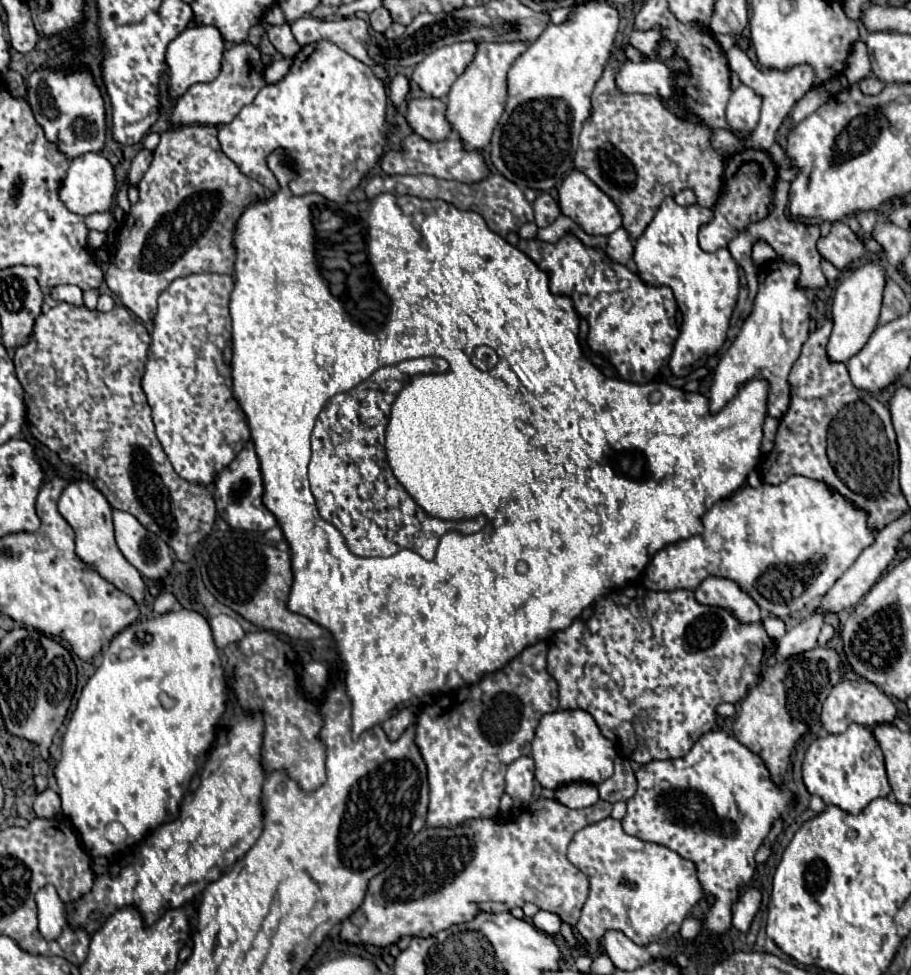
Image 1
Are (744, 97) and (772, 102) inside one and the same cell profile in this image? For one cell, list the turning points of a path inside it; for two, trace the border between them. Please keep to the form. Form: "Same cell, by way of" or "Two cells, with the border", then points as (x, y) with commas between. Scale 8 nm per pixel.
Two cells, with the border (742, 84), (750, 87), (762, 99), (760, 121), (753, 130), (747, 133)

